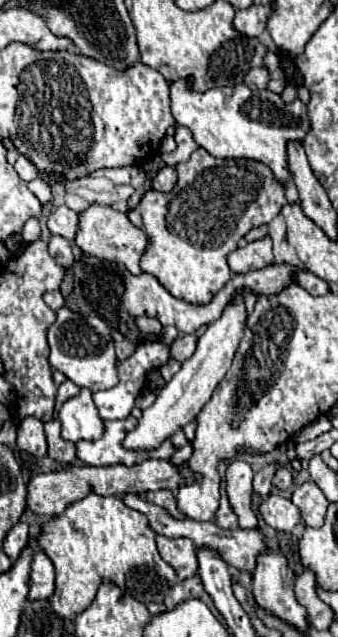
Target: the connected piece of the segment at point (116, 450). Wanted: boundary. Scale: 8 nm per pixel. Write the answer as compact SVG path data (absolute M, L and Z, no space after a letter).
M130 415L122 421L106 421L104 423L104 435L100 441L78 441L76 443L76 457L84 465L134 465L136 461L156 457L156 459L168 459L176 449L170 441L164 441L160 449L156 451L126 451L122 447L122 439L128 431L136 427L136 419Z

